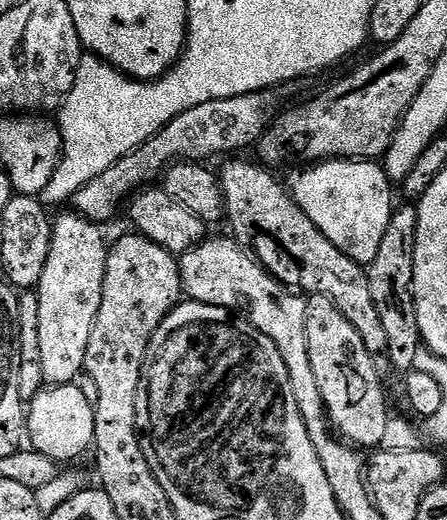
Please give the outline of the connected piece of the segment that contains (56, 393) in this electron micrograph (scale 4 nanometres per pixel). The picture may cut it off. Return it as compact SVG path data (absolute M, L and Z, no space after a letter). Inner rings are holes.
M52 385L41 389L30 401L26 411L26 435L31 450L55 459L64 465L67 459L76 459L79 455L89 454L94 444L94 421L96 409L93 403L86 401L86 393L74 385Z

